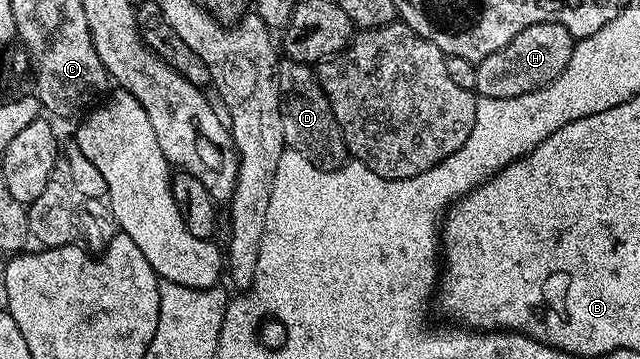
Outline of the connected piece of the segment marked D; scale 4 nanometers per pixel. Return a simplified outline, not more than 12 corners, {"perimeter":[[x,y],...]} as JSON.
{"perimeter":[[280,62],[286,146],[346,164],[345,136],[316,72]]}

